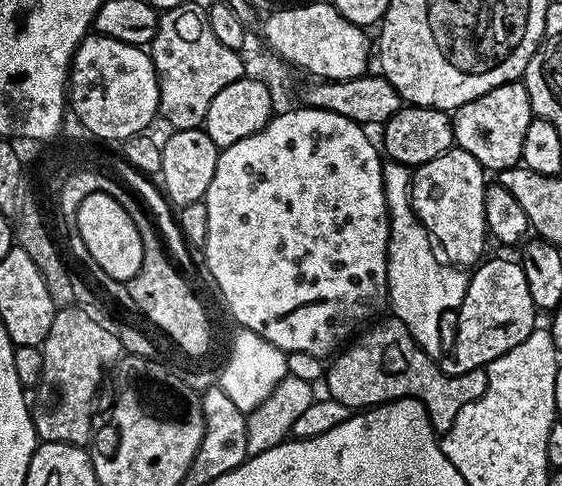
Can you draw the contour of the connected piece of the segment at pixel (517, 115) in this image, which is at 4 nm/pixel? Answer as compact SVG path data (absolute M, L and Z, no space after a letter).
M523 83L503 84L455 109L452 116L455 147L474 154L474 158L484 169L492 171L493 168L493 173L498 174L503 168L514 168L521 163L522 142L526 139L526 126L530 126L532 119L534 119L532 103L528 101L528 92Z

